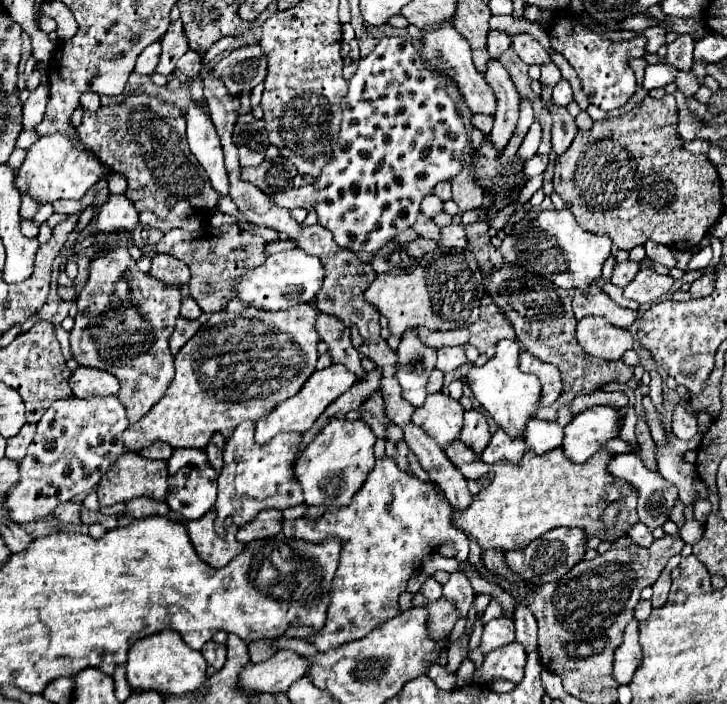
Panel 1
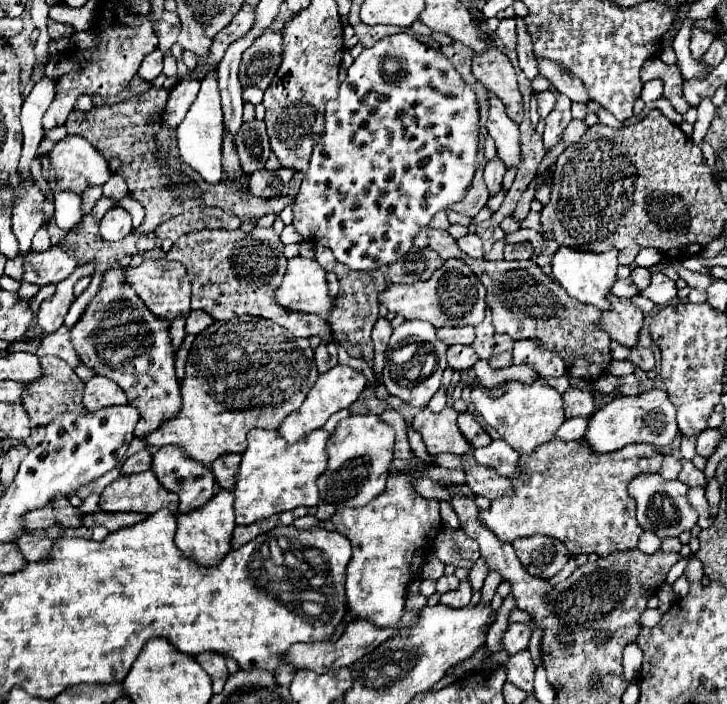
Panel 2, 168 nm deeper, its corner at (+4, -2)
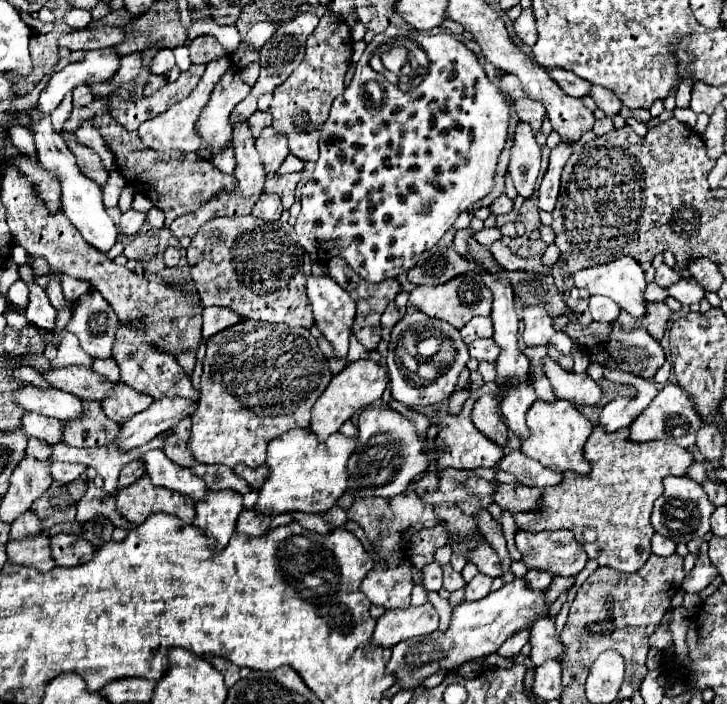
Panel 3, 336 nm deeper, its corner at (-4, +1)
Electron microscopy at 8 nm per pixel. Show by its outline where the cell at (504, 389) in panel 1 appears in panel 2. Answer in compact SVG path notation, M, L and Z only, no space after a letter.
M536 377L532 383L522 383L516 379L504 381L500 389L502 389L502 395L492 397L488 395L486 387L470 385L470 399L474 403L474 409L490 427L494 427L500 433L500 437L514 451L530 455L538 445L548 443L554 437L554 431L558 429L558 425L566 419L562 411L562 395L550 385L542 383L542 377Z

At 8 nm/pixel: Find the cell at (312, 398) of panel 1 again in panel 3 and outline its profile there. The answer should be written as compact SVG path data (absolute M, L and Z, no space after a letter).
M358 360L350 362L340 374L336 374L330 382L330 386L324 390L324 396L320 396L312 408L312 424L310 430L318 436L318 440L326 440L330 434L338 432L340 426L352 418L354 412L360 408L366 408L374 402L378 402L386 390L388 384L388 372L374 360Z

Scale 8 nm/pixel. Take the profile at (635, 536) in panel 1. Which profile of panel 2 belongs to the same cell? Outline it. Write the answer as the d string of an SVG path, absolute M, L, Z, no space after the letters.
M644 531L644 533L640 535L640 539L638 539L638 549L640 549L642 553L654 553L656 549L660 549L660 539L658 539L654 533Z

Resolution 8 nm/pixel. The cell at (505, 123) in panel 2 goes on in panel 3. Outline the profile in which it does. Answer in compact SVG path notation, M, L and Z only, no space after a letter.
M518 124L512 158L510 158L510 178L522 198L530 198L534 194L534 184L540 172L540 146L532 134L528 124Z

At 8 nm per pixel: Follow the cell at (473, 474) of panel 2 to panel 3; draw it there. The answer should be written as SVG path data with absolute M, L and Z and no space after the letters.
M500 484L498 492L492 498L502 510L516 514L516 512L528 512L528 510L532 512L532 508L540 504L540 492L542 490L538 488L528 488L522 484Z

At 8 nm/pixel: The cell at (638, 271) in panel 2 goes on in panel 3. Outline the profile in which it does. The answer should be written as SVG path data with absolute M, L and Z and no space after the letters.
M662 264L662 266L656 270L656 284L658 284L658 286L664 286L664 288L676 284L676 280L682 280L682 278L690 278L690 274L688 274L686 270L676 272L676 270L672 270L672 268L666 266L666 264Z

